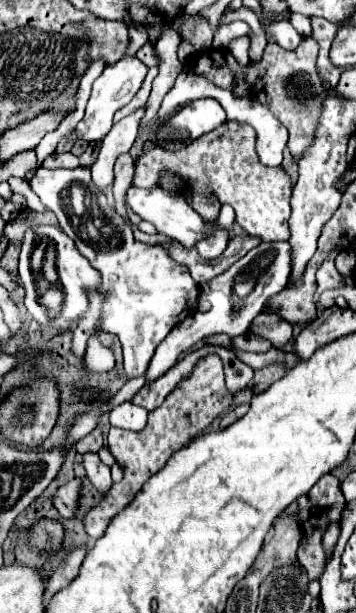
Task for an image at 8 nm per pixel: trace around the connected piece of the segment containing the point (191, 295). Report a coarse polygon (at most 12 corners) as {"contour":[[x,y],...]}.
{"contour":[[38,169],[32,191],[100,271],[86,371],[128,379],[198,309],[198,285],[92,183]]}

